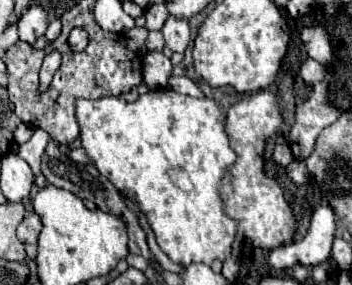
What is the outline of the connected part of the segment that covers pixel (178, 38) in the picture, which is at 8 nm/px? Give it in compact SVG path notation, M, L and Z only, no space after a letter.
M167 18L165 26L161 28L161 34L165 38L167 48L171 48L171 52L185 52L185 48L189 46L189 40L191 40L189 24L179 22L177 18Z

